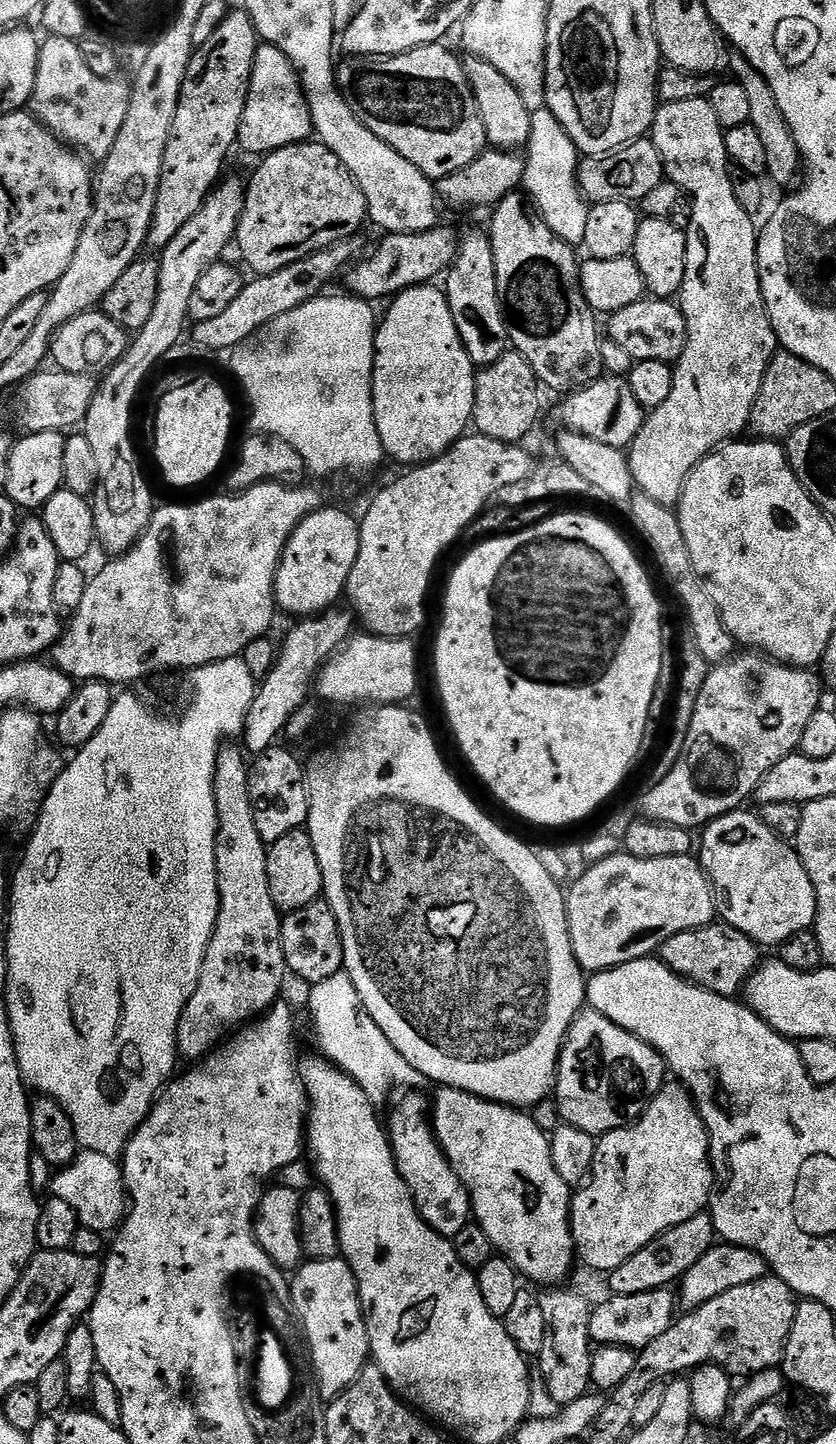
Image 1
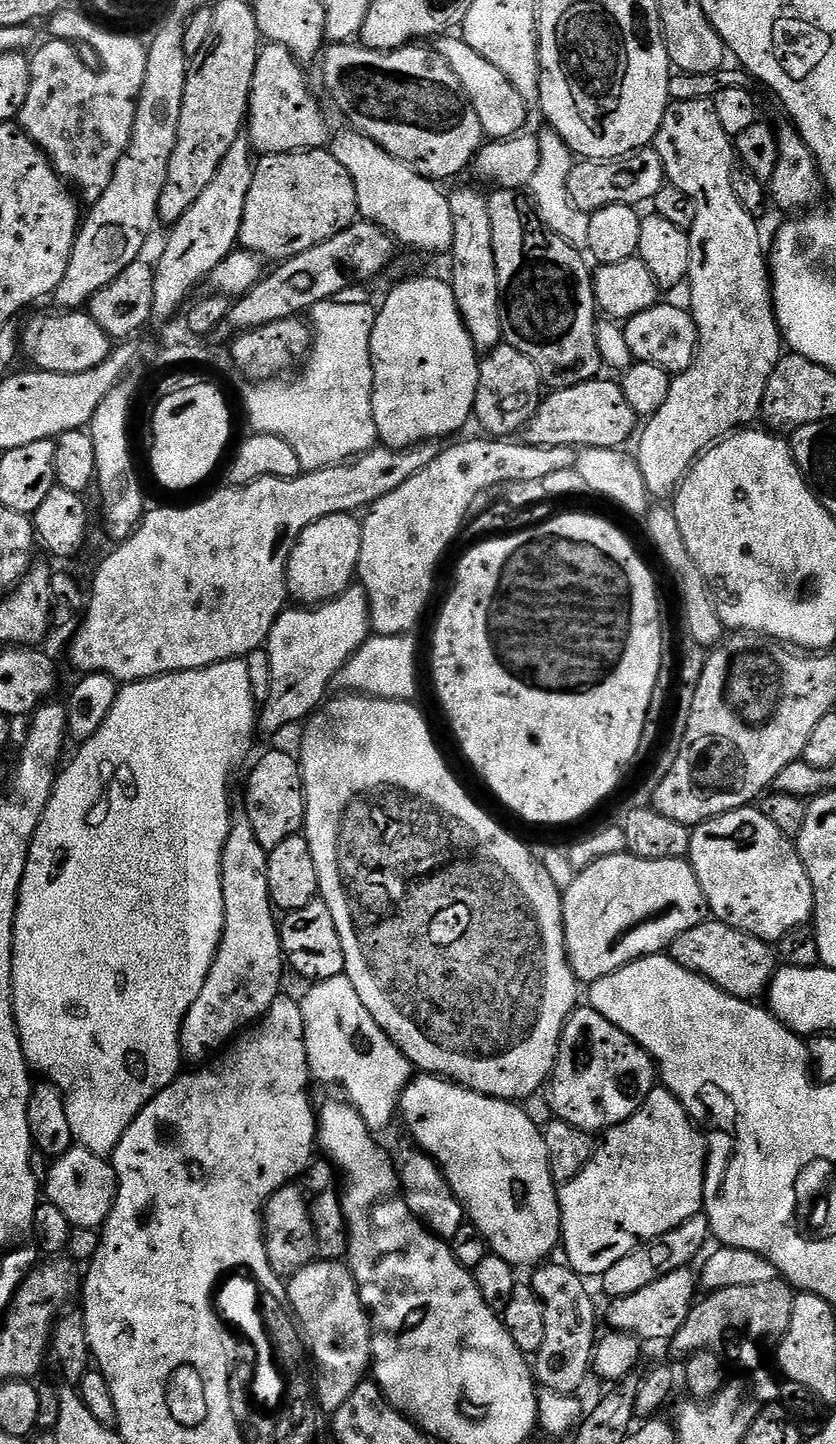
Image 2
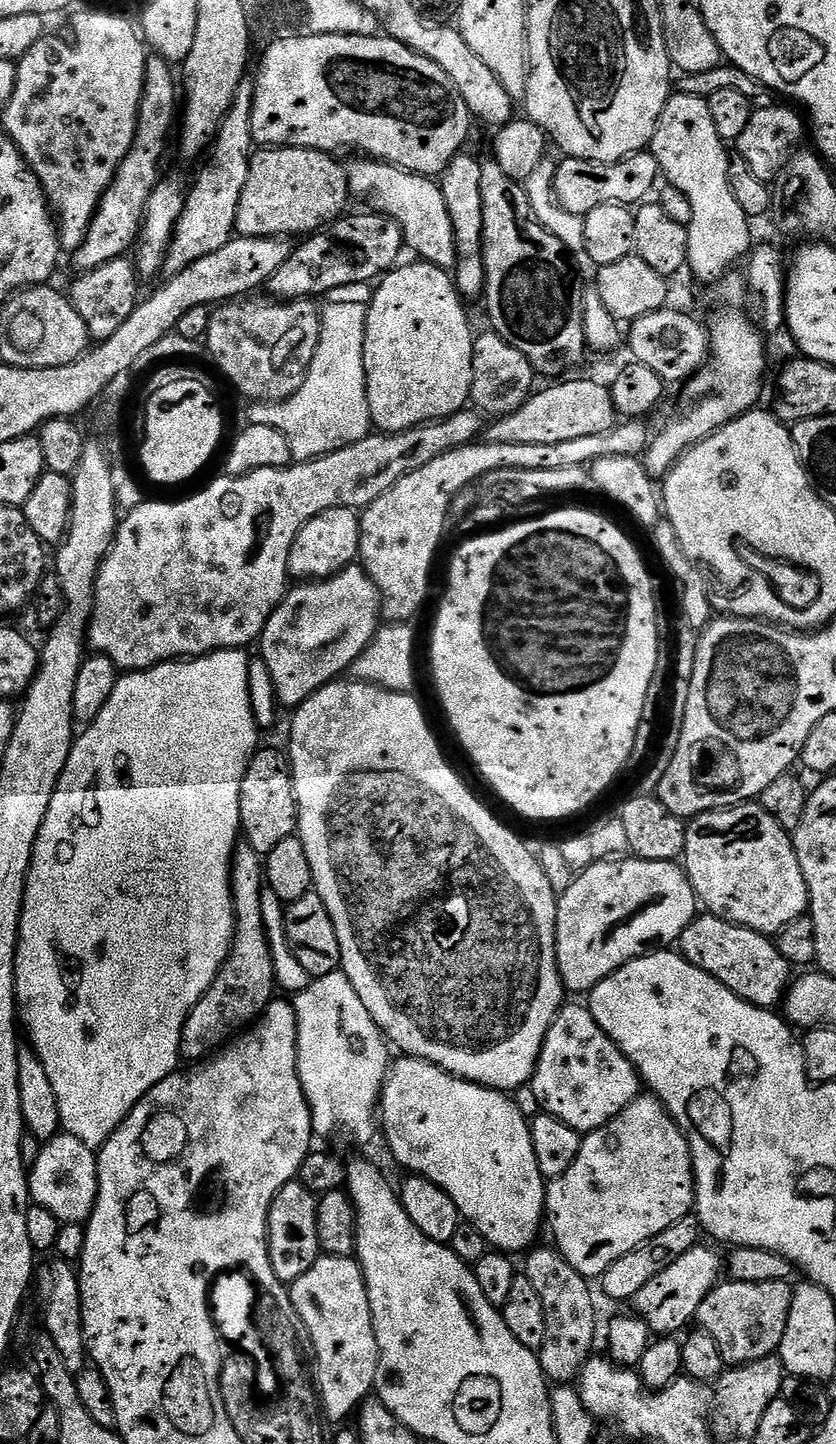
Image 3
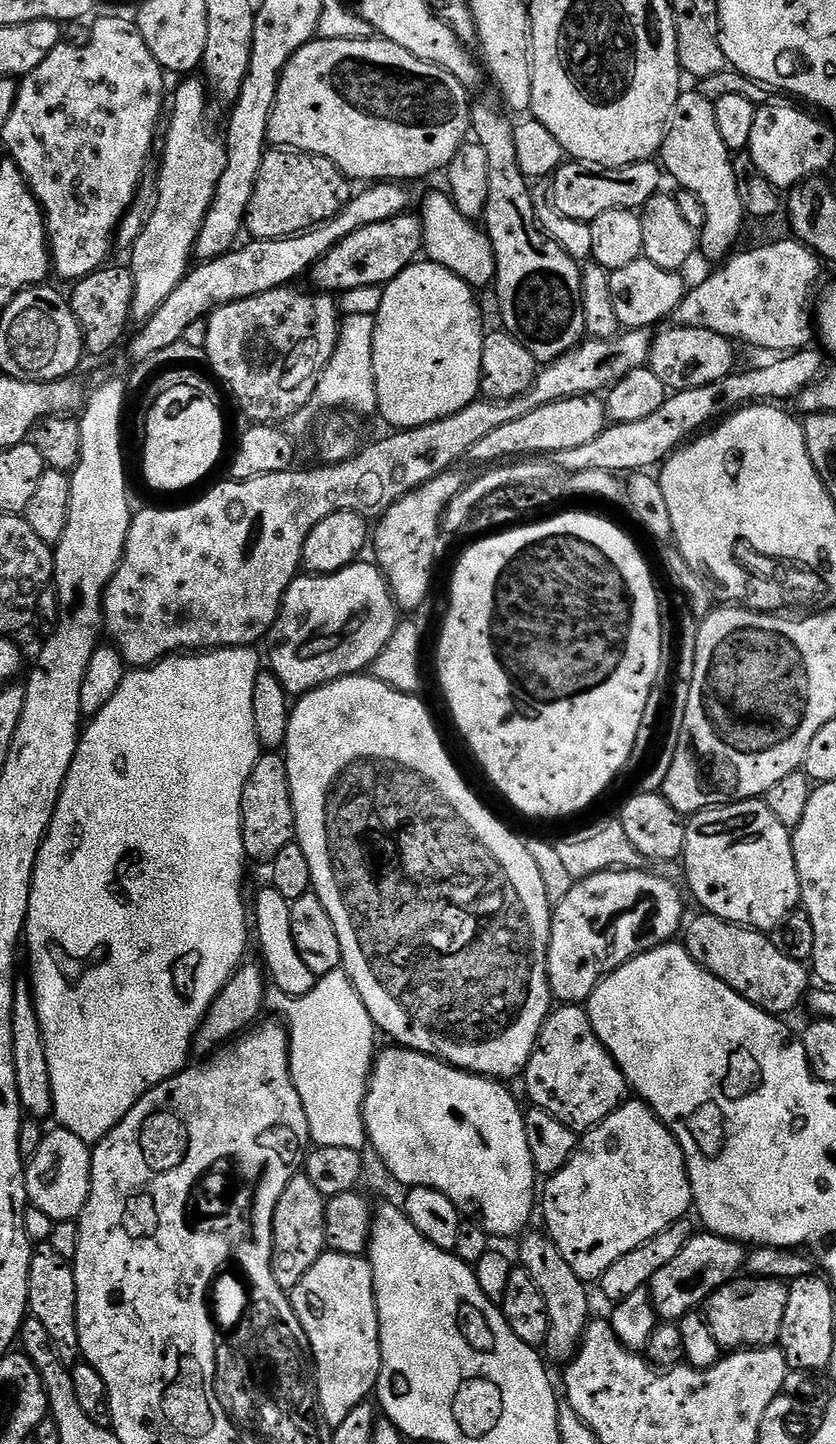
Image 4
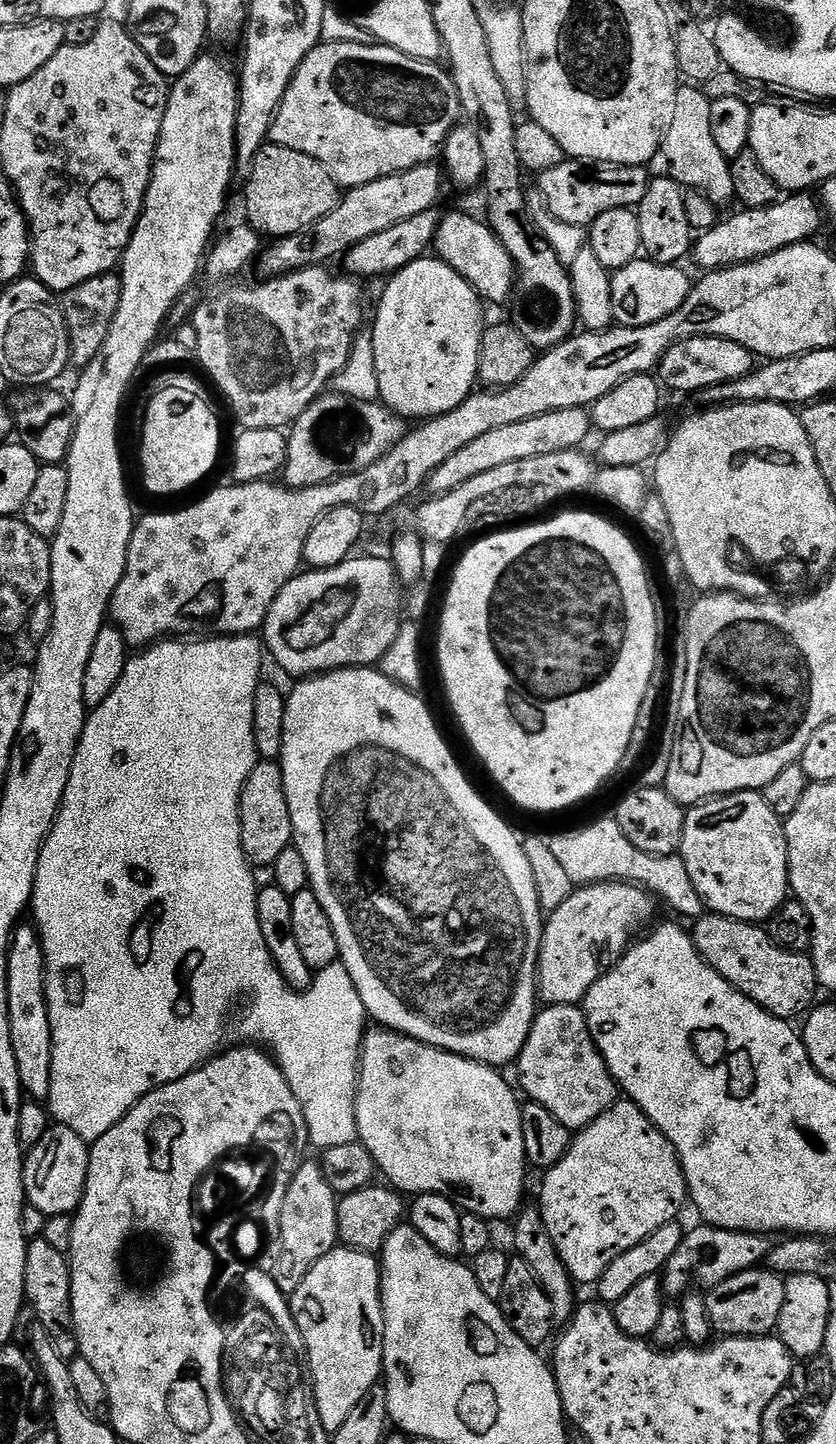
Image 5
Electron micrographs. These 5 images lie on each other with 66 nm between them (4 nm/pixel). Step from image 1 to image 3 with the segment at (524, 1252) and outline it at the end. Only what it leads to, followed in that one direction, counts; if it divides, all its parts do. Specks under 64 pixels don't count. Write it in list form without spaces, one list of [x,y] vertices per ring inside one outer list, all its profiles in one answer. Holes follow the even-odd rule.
[[[404,1056],[400,1061],[391,1065],[387,1080],[384,1081],[384,1090],[380,1093],[378,1101],[378,1116],[382,1121],[382,1136],[388,1139],[388,1148],[392,1156],[404,1168],[409,1168],[409,1173],[417,1177],[431,1181],[443,1189],[445,1193],[460,1207],[461,1217],[466,1218],[467,1223],[473,1224],[479,1232],[486,1237],[493,1249],[505,1254],[523,1253],[531,1249],[537,1243],[536,1235],[540,1232],[540,1223],[546,1220],[546,1181],[540,1173],[538,1158],[532,1141],[532,1129],[529,1117],[520,1113],[518,1105],[505,1093],[498,1092],[494,1088],[483,1088],[481,1084],[471,1084],[468,1080],[444,1072],[437,1064],[431,1064],[425,1060],[419,1060],[417,1056]]]

